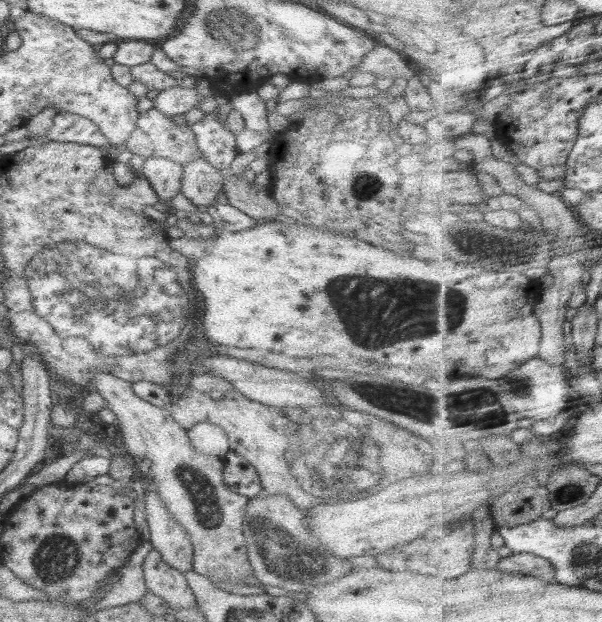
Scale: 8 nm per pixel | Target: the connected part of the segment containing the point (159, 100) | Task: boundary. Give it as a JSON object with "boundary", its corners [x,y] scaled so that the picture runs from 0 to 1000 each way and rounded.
{"boundary":[[[294,137],[266,146],[254,159],[254,174],[284,190],[289,185],[307,185],[321,172],[329,172],[332,161],[326,141],[301,141]]]}

